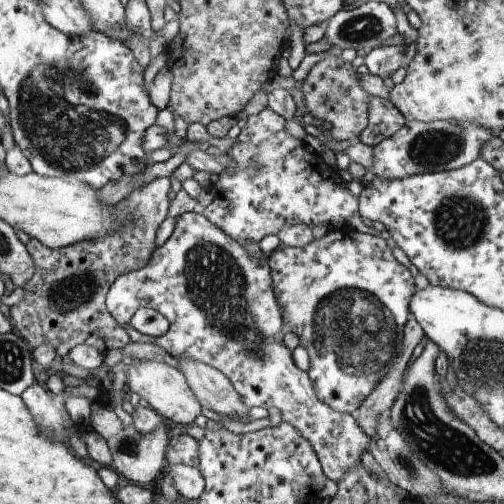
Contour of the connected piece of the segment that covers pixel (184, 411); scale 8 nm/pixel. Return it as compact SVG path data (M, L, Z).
M126 360L126 388L142 399L158 415L182 425L192 424L201 414L202 404L196 399L187 378L179 369L158 360Z

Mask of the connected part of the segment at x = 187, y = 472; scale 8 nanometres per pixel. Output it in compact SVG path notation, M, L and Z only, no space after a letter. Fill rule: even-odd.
M174 464L174 466L168 465L166 469L171 475L173 486L178 491L180 498L199 500L204 493L206 480L200 474L198 467Z

